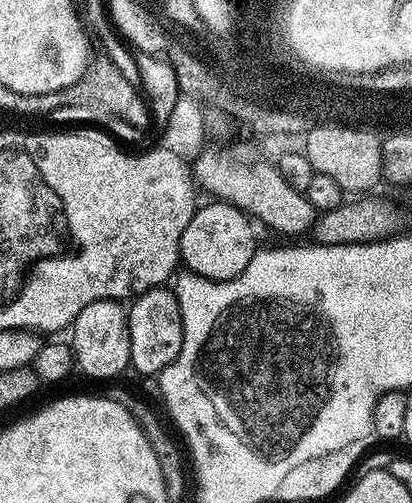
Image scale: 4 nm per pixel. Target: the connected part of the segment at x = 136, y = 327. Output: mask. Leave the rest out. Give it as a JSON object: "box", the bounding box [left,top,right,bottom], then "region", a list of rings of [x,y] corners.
{"box":[127,285,184,375],"region":[[[167,285],[156,286],[139,295],[127,307],[127,311],[131,369],[133,371],[136,369],[140,374],[159,375],[160,371],[165,370],[174,361],[178,352],[182,352],[184,325],[180,305],[176,299],[176,291]]]}

